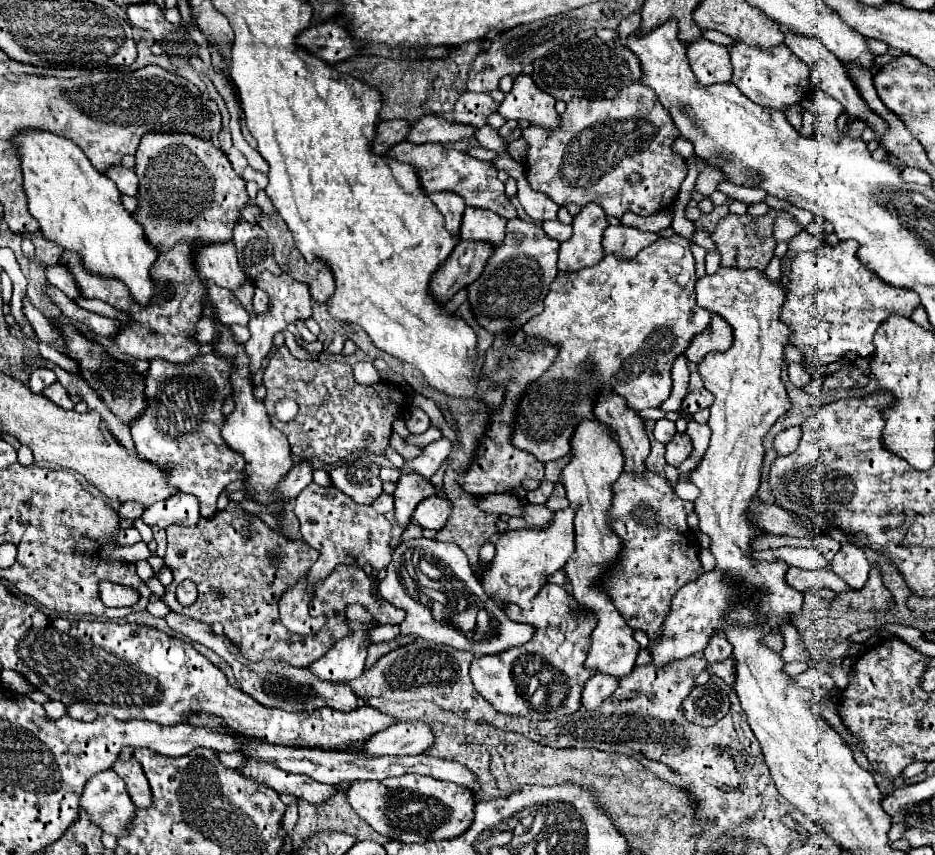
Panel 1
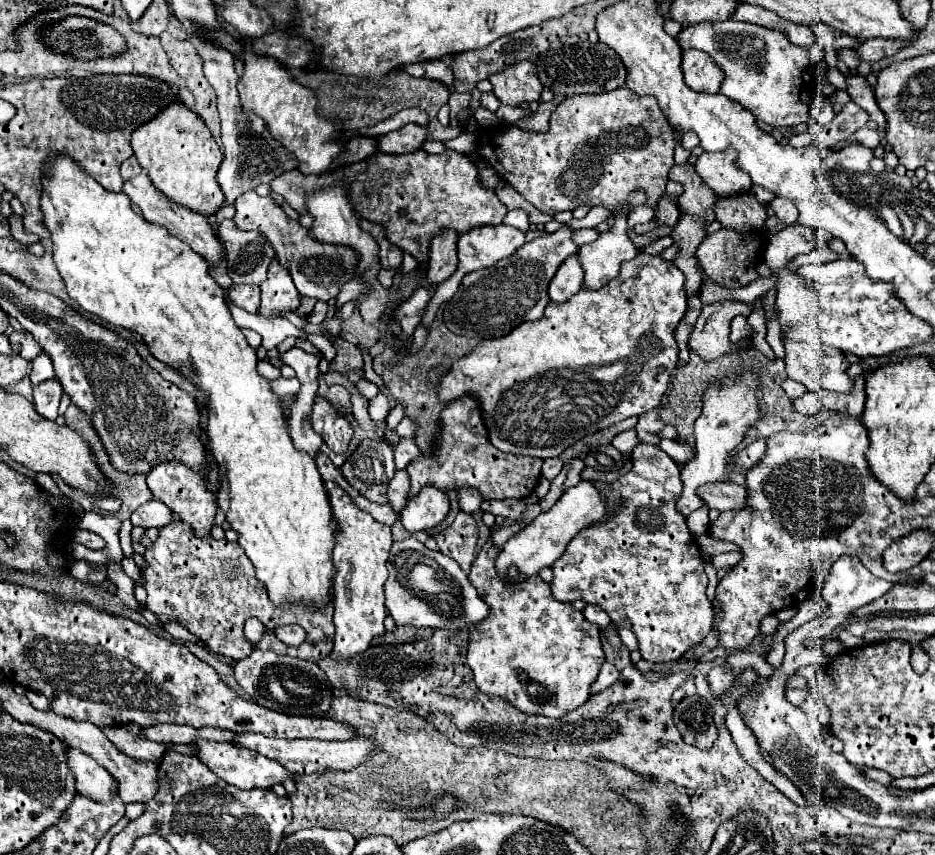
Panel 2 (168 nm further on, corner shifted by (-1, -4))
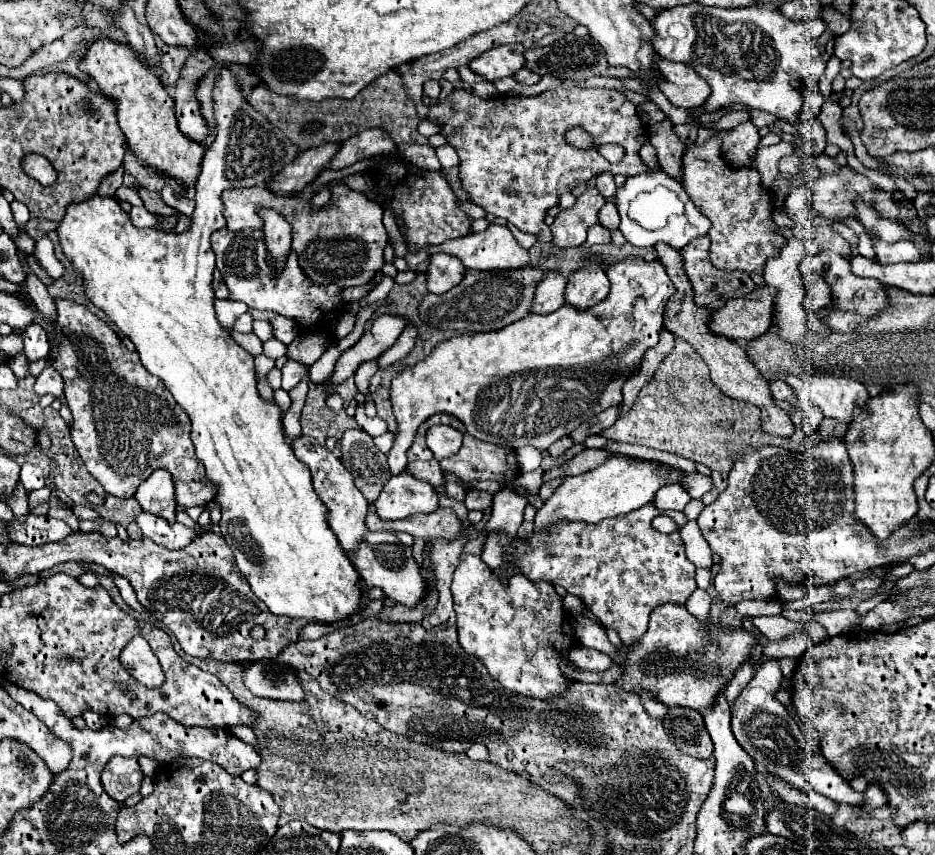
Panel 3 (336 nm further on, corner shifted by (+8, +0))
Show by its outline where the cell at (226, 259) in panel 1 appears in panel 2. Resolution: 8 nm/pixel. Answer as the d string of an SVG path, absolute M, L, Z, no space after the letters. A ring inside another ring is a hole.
M139 173L137 177L125 181L125 183L123 183L123 193L131 199L131 203L137 203L137 205L141 207L143 217L145 217L147 221L157 223L157 225L165 227L167 231L171 231L171 235L175 235L177 239L181 239L183 243L187 243L193 251L197 251L199 255L203 255L211 265L215 265L215 263L221 261L221 257L223 257L223 247L221 247L217 235L213 233L209 221L207 221L203 215L199 215L199 213L195 213L195 211L189 211L187 207L183 207L183 205L171 201L167 195L161 195L159 189L155 189L155 185L151 183L151 179L149 179L147 173Z

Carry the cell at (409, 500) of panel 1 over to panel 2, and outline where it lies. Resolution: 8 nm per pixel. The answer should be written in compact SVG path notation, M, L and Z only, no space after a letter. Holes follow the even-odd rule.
M463 397L449 403L439 421L439 447L433 449L433 455L421 455L407 465L411 475L411 491L419 491L425 483L431 483L439 489L457 489L457 487L475 487L483 499L525 499L535 491L535 485L541 477L541 459L519 457L503 453L493 447L487 439L487 429L483 427L479 405L473 397Z

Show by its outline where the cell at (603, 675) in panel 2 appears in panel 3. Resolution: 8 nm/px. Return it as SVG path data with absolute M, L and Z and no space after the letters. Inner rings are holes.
M576 645L570 651L570 661L586 671L606 671L612 665L612 659L596 649L588 649L584 645Z

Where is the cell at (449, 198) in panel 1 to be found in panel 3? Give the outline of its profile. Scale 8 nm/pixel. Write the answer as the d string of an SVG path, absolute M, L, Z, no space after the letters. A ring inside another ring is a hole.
M432 253L428 255L428 291L430 293L446 293L456 287L464 277L462 263L446 253Z

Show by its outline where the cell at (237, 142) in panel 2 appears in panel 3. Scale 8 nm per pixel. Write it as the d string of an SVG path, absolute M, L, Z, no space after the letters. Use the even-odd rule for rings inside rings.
M228 67L216 73L214 89L214 141L202 161L202 173L196 181L196 209L194 225L186 233L164 233L154 227L140 229L132 223L130 215L122 211L116 197L94 195L66 207L66 215L56 227L62 253L68 257L76 273L82 277L82 289L90 303L100 307L110 321L136 345L142 365L162 379L166 389L174 395L178 405L192 421L192 441L196 457L206 467L206 477L216 487L216 495L202 507L188 507L190 519L198 521L204 509L220 507L222 521L220 533L234 551L240 573L250 583L254 595L266 603L274 615L304 617L308 621L340 623L350 619L362 605L362 591L358 589L358 571L342 551L338 537L328 525L328 509L318 499L310 483L310 469L290 451L290 443L282 427L282 409L276 401L266 401L256 389L254 357L242 349L224 329L214 311L212 273L216 269L210 235L224 227L222 191L234 185L254 187L266 185L270 177L278 175L282 167L290 165L302 151L278 131L264 115L258 115L242 95L236 77Z

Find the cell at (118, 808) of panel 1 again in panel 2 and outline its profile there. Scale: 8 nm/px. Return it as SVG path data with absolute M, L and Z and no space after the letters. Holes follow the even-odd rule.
M65 747L65 751L67 767L75 777L75 787L79 793L95 801L107 801L111 795L117 795L115 779L93 757L73 747Z

